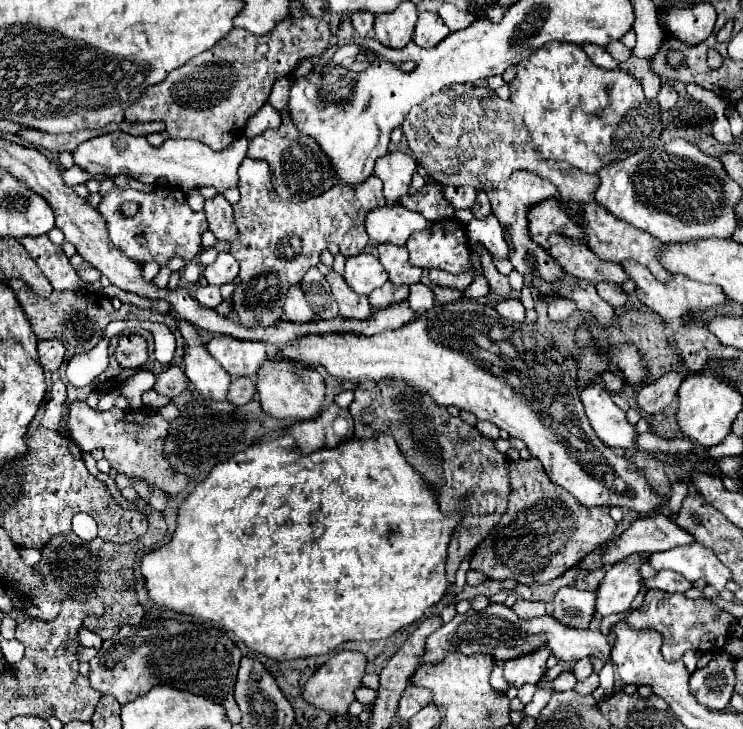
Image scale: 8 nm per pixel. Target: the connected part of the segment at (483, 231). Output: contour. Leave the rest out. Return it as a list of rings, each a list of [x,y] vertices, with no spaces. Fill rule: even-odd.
[[[489,214],[489,218],[485,218],[485,220],[473,218],[467,226],[467,236],[469,236],[471,244],[481,242],[489,250],[489,254],[493,254],[499,260],[509,256],[507,244],[503,240],[503,228],[493,214]]]

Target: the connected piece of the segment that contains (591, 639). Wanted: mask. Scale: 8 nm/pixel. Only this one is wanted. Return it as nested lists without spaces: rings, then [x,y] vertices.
[[[489,604],[481,612],[471,608],[465,614],[457,614],[451,622],[443,624],[439,630],[427,636],[421,664],[441,664],[449,652],[461,652],[461,654],[485,652],[491,654],[497,662],[505,662],[517,656],[525,656],[541,648],[541,644],[549,644],[551,652],[563,662],[577,661],[582,656],[595,656],[607,662],[611,654],[611,644],[607,642],[607,636],[601,630],[569,628],[549,614],[537,620],[521,620],[505,604]]]

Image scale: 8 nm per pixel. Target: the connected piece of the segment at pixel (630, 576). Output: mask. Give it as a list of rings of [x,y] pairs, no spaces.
[[[629,556],[629,560],[625,560],[625,564],[613,564],[613,568],[607,570],[605,578],[601,580],[599,588],[597,588],[597,602],[595,602],[595,612],[593,612],[593,618],[595,620],[601,620],[609,614],[621,614],[625,610],[629,610],[631,602],[635,600],[635,596],[639,594],[641,590],[641,576],[639,576],[639,566],[647,562],[647,556],[645,560],[641,560],[641,556]]]

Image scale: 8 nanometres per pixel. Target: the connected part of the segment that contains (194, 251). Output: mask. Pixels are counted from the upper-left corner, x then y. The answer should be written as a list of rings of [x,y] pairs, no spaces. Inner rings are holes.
[[[113,186],[109,194],[103,196],[99,208],[103,218],[107,220],[109,236],[117,248],[121,248],[129,258],[137,260],[139,264],[145,262],[159,262],[165,266],[173,256],[181,256],[185,262],[191,262],[201,250],[201,234],[209,230],[205,214],[193,212],[187,204],[185,192],[179,188],[155,188],[153,192],[139,192],[133,188],[119,188]],[[123,202],[135,202],[139,206],[139,212],[133,216],[121,214]]]

